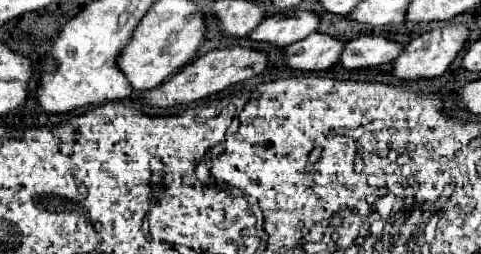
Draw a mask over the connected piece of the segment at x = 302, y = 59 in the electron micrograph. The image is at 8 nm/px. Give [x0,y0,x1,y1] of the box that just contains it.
[284,33,344,71]

